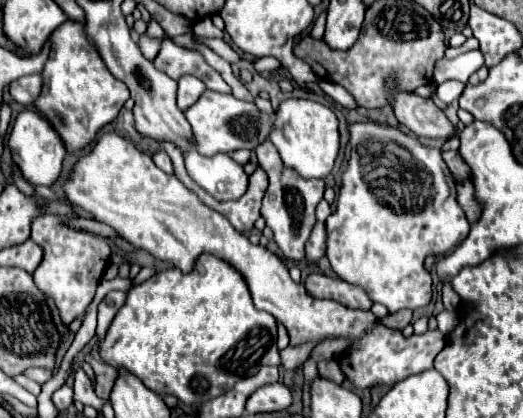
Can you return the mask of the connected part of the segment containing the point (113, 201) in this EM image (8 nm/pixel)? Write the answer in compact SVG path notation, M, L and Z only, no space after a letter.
M114 132L100 136L94 150L78 160L64 190L70 202L94 214L98 222L112 226L126 242L146 250L158 260L168 260L180 270L192 268L196 256L202 252L230 262L244 274L254 306L270 312L280 324L284 324L290 336L290 346L304 342L320 344L330 338L352 340L348 346L352 354L342 354L338 364L346 380L358 390L378 384L394 386L412 374L424 372L434 366L434 358L444 348L446 338L440 330L428 330L404 338L400 330L384 326L372 312L352 310L336 300L312 296L306 292L304 284L294 284L286 264L282 264L274 252L264 246L254 246L244 234L236 232L222 214L216 214L196 200L196 194L186 190L174 174L162 172L148 154L140 152L130 140Z

